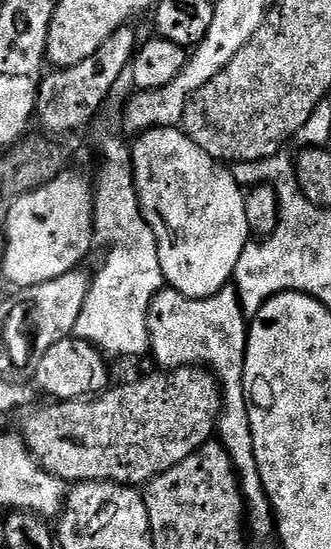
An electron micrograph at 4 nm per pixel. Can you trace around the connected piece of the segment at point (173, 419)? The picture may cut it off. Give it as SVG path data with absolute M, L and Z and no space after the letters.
M201 367L172 368L169 370L154 370L151 376L142 376L131 384L111 386L105 392L85 400L60 400L46 402L43 408L35 407L29 413L30 417L22 424L20 435L25 440L31 455L38 461L40 467L50 475L67 482L85 482L87 480L113 480L115 484L129 484L131 486L145 486L158 475L164 474L177 463L182 463L190 454L212 440L218 427L218 418L222 415L222 385L213 372Z

